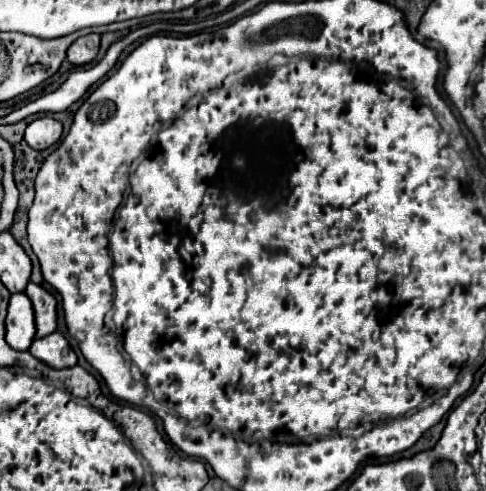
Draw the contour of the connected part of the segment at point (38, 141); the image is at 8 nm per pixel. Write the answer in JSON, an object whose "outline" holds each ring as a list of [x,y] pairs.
{"outline":[[[36,118],[34,122],[28,124],[24,140],[34,148],[34,150],[46,150],[54,146],[62,136],[62,124],[54,118]]]}

